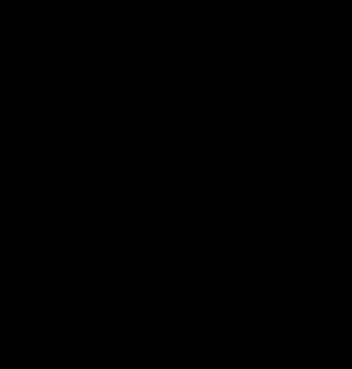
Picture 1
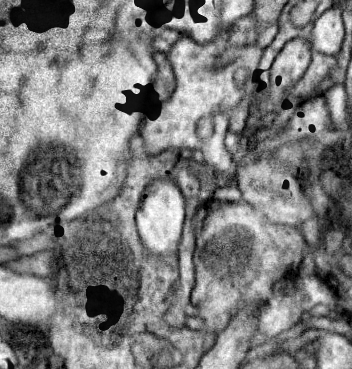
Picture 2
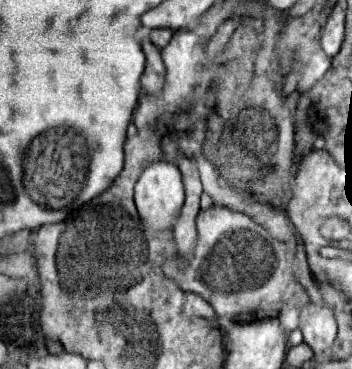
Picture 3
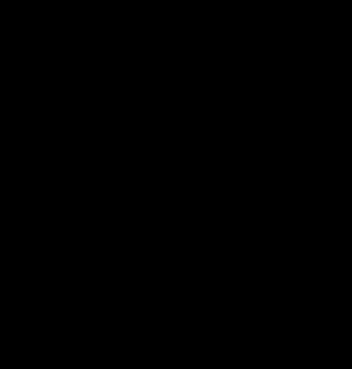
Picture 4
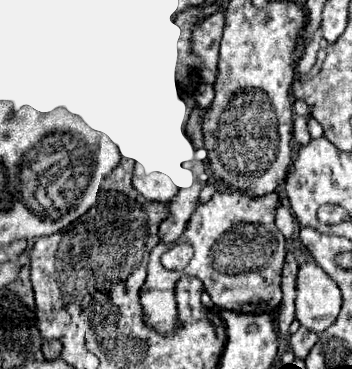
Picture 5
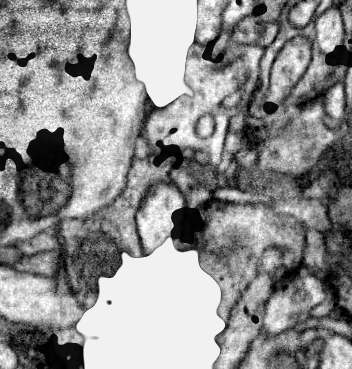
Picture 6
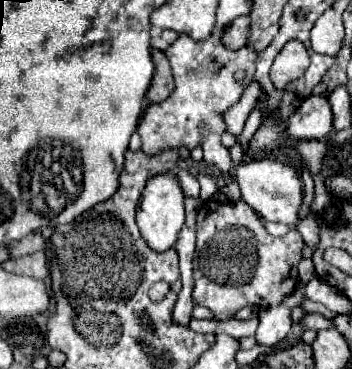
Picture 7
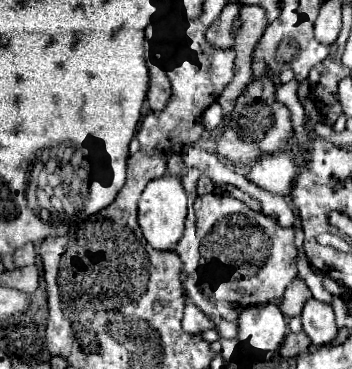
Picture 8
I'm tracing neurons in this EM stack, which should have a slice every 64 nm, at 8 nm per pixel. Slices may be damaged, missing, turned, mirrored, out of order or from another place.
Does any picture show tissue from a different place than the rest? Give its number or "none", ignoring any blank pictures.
none

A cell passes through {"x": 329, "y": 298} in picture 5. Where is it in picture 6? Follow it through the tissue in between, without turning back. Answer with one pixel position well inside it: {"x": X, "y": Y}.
{"x": 342, "y": 363}

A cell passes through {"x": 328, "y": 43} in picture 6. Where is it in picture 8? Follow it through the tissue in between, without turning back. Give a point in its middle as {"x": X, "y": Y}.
{"x": 328, "y": 27}

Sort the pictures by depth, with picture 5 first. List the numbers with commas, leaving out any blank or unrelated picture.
5, 3, 8, 7, 2, 6

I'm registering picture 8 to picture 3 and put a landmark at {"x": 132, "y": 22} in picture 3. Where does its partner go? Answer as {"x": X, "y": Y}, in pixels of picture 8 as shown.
{"x": 134, "y": 35}

